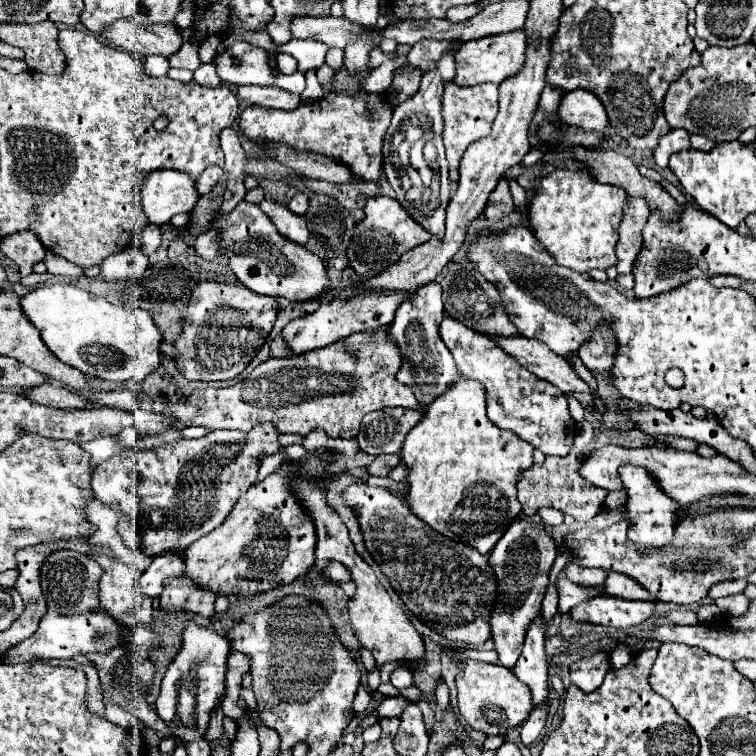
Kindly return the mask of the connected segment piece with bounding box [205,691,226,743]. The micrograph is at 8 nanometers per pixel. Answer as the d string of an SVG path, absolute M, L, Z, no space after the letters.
M226 691L222 693L219 699L219 704L215 707L215 710L212 711L210 716L210 722L209 727L207 729L207 732L205 734L206 740L209 743L212 743L212 741L215 740L221 740L223 738L223 718L224 714L221 709L221 702L226 694Z

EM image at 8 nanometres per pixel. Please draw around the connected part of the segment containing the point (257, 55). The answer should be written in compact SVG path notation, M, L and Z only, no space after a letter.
M236 41L234 45L226 47L222 55L216 55L214 59L216 63L216 73L224 83L232 83L232 85L278 85L290 93L302 93L306 87L306 81L302 81L302 73L296 75L272 75L272 69L268 65L268 53L260 47L254 47L246 41Z

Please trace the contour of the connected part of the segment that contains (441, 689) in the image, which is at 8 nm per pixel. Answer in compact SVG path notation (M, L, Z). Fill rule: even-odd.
M442 683L442 685L436 687L436 691L434 691L434 701L436 701L436 705L438 705L442 711L448 707L450 699L448 699L448 687L446 687L446 683Z

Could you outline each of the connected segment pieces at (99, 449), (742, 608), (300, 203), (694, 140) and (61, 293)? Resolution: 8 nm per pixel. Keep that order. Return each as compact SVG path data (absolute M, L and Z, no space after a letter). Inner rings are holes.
M98 437L98 439L94 439L94 441L82 443L80 447L92 455L92 459L90 459L92 469L96 469L102 461L110 459L112 455L124 451L124 447L118 445L118 439L116 439L116 437Z
M744 593L732 595L732 597L724 597L724 599L718 599L718 601L714 601L714 603L718 605L718 609L720 609L724 615L734 615L734 617L746 613L746 609L748 609L748 599L746 599Z
M296 193L296 195L292 197L292 201L288 203L288 209L290 209L292 213L296 213L296 215L304 215L304 213L308 211L308 197L306 197L304 193Z
M692 135L692 137L690 137L690 145L692 145L694 149L698 149L698 151L710 151L716 143L714 143L712 139L702 137L702 135Z
M44 285L20 297L26 319L36 325L46 347L66 365L88 377L126 381L144 377L160 365L162 335L144 309L124 309L74 285Z

